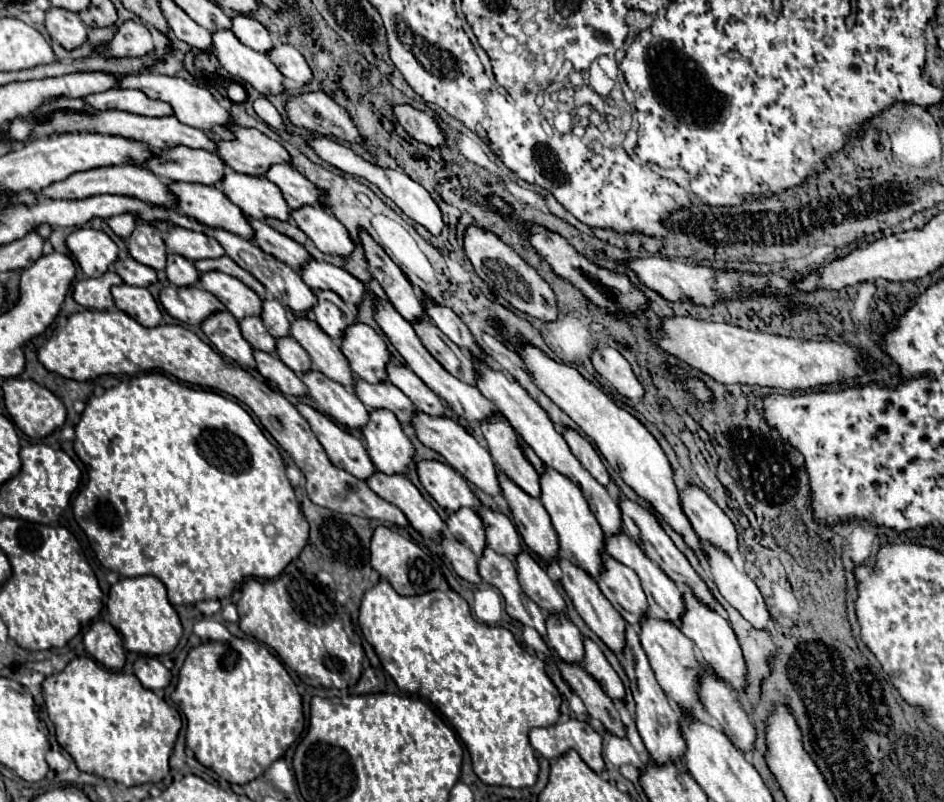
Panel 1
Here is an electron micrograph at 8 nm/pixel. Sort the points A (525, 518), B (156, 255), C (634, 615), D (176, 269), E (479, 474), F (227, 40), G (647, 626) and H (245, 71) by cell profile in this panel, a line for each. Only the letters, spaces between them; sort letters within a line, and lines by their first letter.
A
B
C
D
E
F H
G

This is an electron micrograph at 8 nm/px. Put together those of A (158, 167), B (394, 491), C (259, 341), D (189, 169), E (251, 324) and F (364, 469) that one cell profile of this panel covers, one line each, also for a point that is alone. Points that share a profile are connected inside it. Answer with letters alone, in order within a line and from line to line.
A D
B
C E
F

